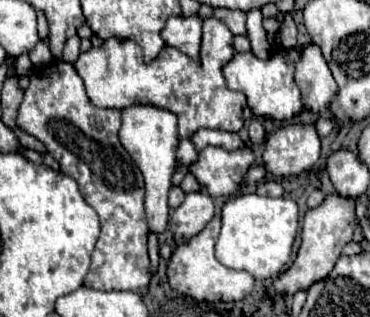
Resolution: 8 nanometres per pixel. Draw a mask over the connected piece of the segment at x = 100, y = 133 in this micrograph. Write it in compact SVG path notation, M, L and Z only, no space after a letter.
M58 60L44 70L36 70L30 74L30 86L24 92L24 100L18 110L16 124L20 130L36 136L44 142L46 152L56 156L64 174L70 174L80 190L84 200L96 210L100 218L100 236L96 240L96 248L92 252L92 266L84 280L84 286L94 290L132 290L144 296L148 292L150 274L150 258L148 258L148 222L144 214L144 178L138 166L130 160L128 152L122 148L116 124L122 124L120 110L96 108L86 96L82 78L74 72L72 64Z

